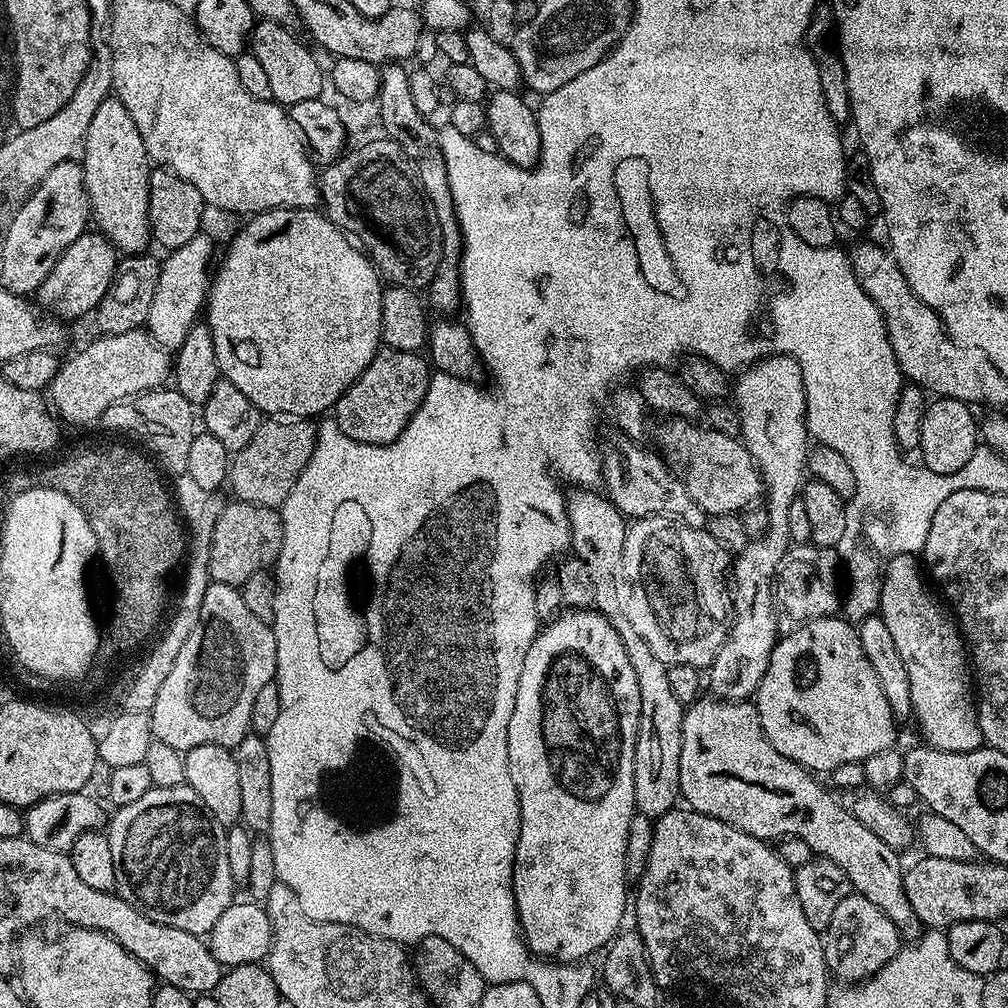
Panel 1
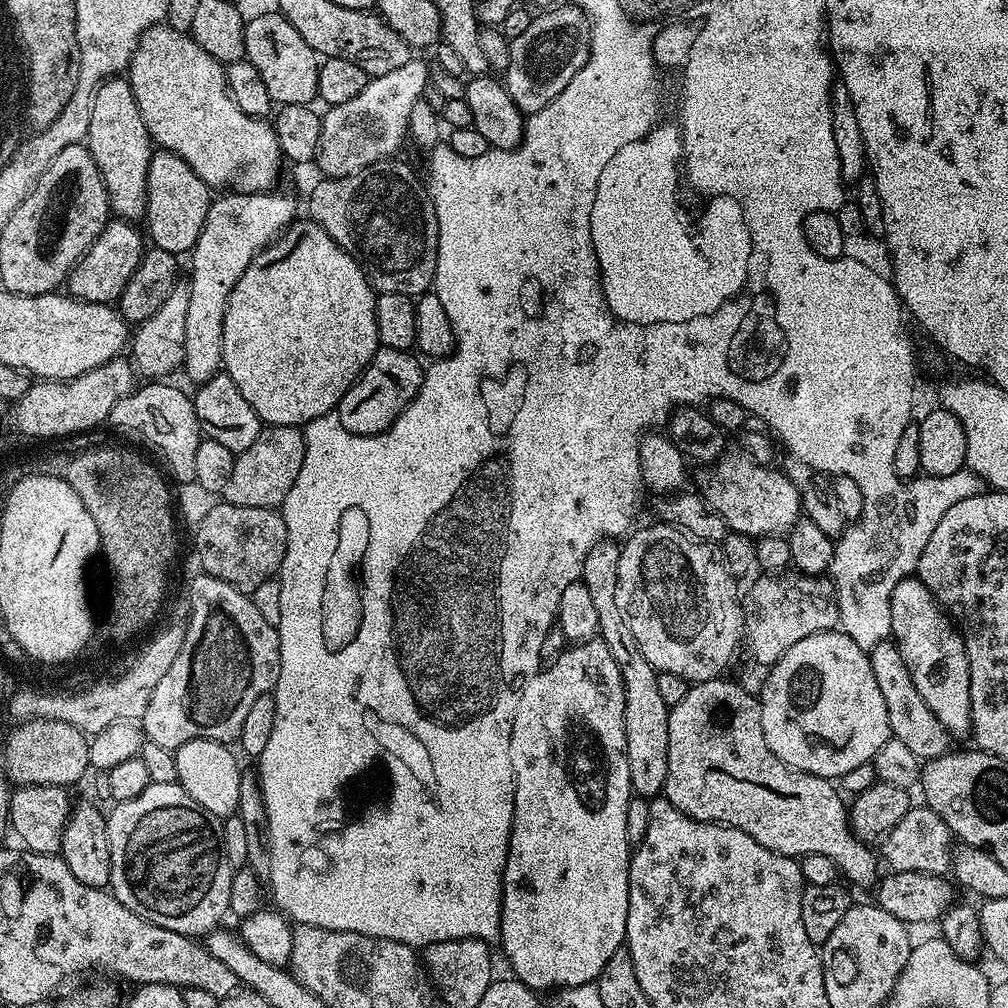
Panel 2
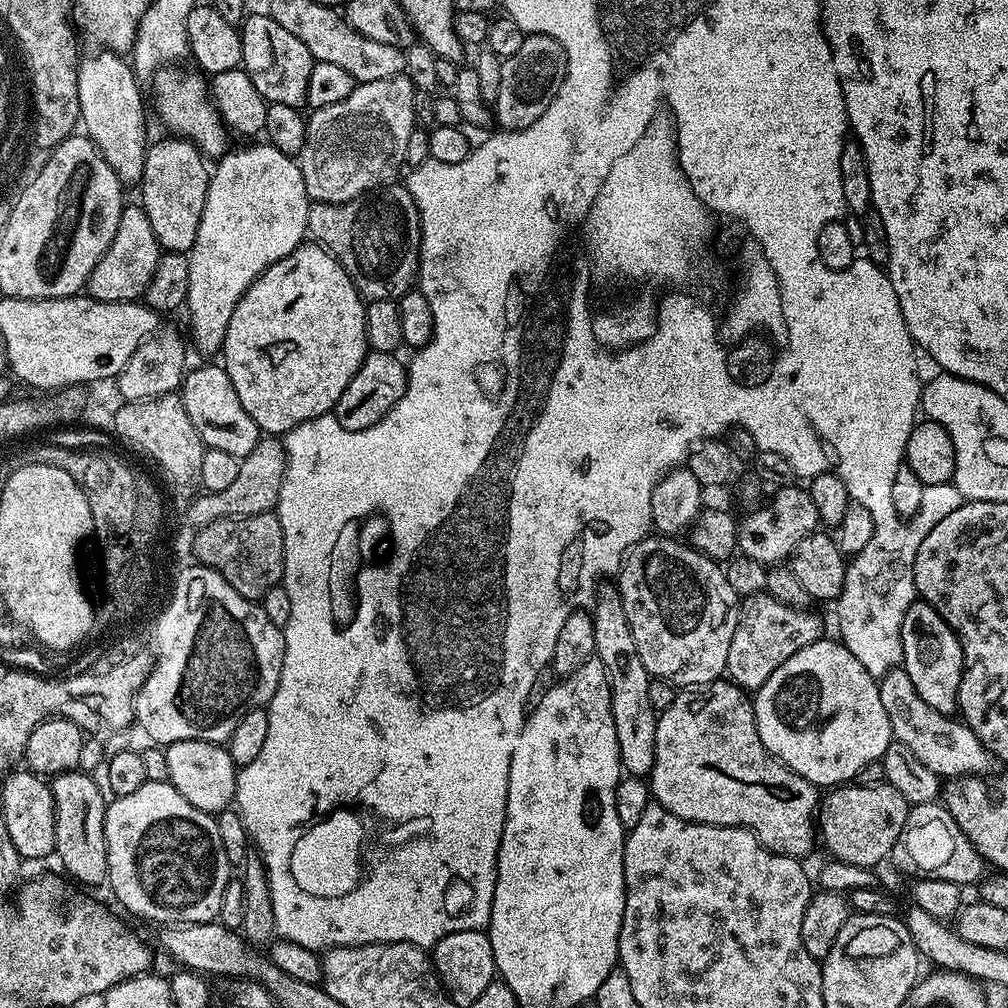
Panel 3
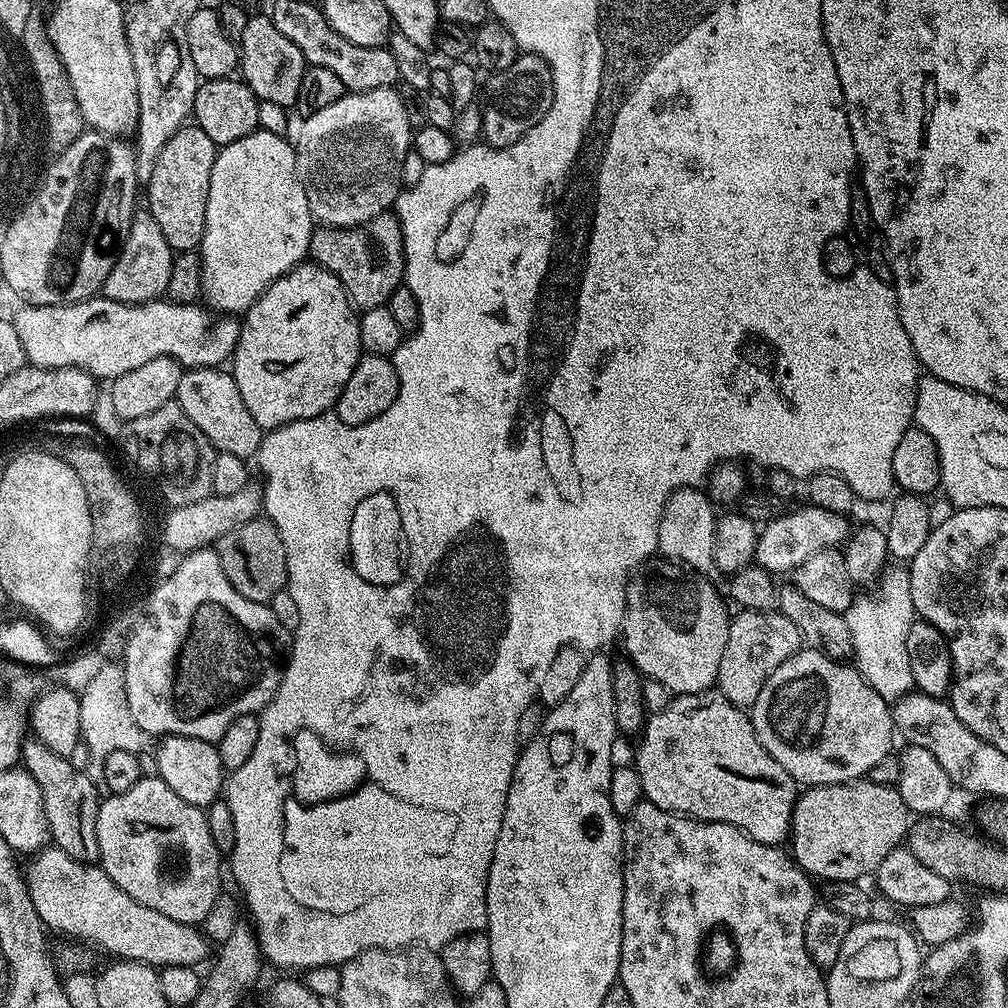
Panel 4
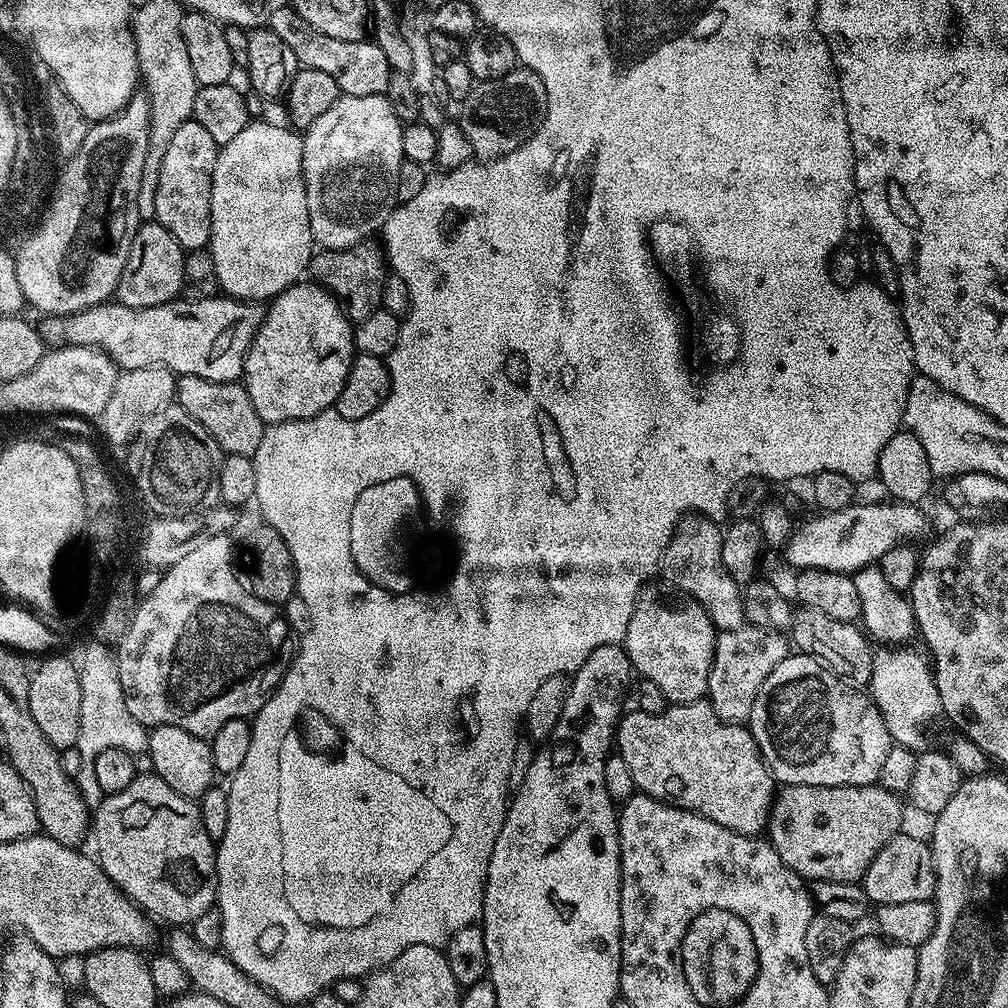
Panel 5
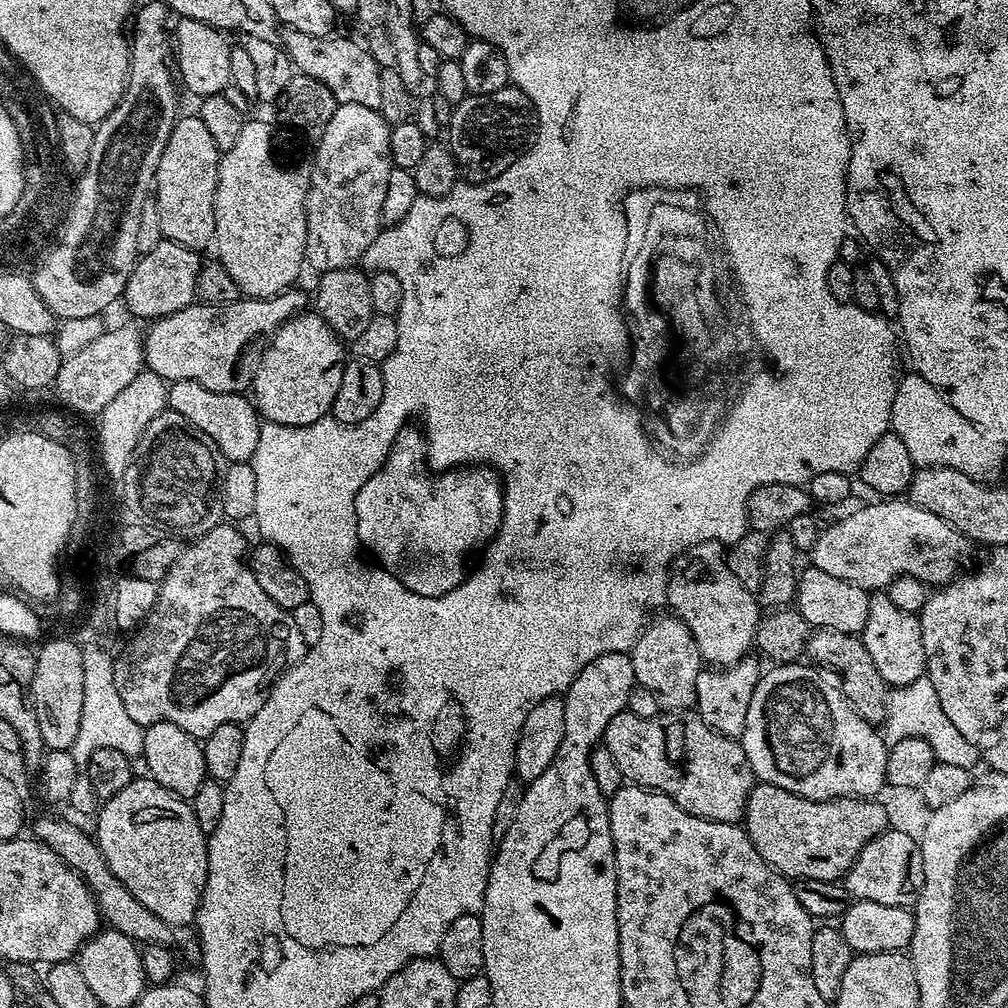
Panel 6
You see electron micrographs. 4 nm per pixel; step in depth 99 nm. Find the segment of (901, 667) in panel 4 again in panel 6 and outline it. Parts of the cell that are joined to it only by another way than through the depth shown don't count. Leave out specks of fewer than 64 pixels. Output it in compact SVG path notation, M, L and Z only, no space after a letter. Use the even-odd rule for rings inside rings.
M926 678L915 680L912 684L902 684L893 687L886 702L886 718L882 725L882 732L889 741L895 742L902 738L922 738L934 750L936 763L946 766L962 766L975 769L975 764L981 763L978 750L958 734L954 722L946 718L946 710L942 710L942 702L938 702L938 693Z

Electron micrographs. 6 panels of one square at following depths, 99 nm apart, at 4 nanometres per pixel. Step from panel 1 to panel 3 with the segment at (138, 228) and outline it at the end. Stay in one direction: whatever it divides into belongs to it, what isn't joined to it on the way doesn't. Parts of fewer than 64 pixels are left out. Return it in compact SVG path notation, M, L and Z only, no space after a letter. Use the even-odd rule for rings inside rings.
M96 50L93 56L85 55L78 70L78 102L83 131L89 140L100 148L100 153L110 162L112 169L122 182L138 182L146 162L147 147L150 143L148 128L144 125L144 96L140 93L141 81L132 71L131 63L123 55L107 50Z

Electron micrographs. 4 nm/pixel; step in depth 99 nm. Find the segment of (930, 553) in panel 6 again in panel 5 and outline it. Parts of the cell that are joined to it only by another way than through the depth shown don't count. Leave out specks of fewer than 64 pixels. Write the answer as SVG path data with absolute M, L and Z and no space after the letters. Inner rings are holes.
M853 502L848 508L837 512L816 514L813 520L808 520L797 527L788 540L782 555L793 564L793 569L817 568L818 570L834 570L855 574L862 568L875 565L891 548L905 542L916 542L919 536L928 532L928 520L915 504L887 502L888 504L860 504Z

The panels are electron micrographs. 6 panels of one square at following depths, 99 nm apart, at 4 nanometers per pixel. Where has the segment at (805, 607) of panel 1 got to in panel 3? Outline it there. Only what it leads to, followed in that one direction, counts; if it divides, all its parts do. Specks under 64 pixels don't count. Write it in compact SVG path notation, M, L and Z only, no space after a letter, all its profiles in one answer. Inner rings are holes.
M767 591L758 594L743 597L740 604L740 617L734 630L734 638L730 638L730 654L728 655L727 675L732 683L737 684L739 688L745 691L754 692L757 688L762 687L767 678L786 662L786 659L792 657L800 649L814 643L823 637L822 622L809 609L794 608L778 602Z

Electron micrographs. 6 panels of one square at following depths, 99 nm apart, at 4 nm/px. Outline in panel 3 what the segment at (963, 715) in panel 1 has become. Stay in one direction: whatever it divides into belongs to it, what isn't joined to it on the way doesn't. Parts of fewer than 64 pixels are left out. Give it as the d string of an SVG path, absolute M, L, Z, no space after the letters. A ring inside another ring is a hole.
M917 599L906 610L906 618L902 618L902 650L904 658L902 667L910 674L910 682L914 682L914 690L926 698L934 710L952 716L957 711L960 699L958 692L962 682L964 659L962 646L951 626L944 621L942 614L934 610L925 600Z

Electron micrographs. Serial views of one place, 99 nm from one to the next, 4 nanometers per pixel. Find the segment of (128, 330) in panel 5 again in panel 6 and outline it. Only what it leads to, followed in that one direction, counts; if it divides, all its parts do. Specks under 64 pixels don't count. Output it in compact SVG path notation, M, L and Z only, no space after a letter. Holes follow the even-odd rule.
M297 290L280 292L265 300L241 298L229 304L202 304L194 302L180 312L151 321L144 332L144 362L147 371L158 374L165 382L193 380L206 390L243 393L256 377L260 355L288 319L305 311L304 296Z

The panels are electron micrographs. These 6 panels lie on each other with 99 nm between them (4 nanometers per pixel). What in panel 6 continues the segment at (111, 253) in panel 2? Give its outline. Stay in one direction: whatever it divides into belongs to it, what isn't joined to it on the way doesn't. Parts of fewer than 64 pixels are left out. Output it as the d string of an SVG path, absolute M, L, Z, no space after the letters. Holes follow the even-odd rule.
M162 239L154 250L137 259L134 270L124 287L122 304L128 307L129 317L140 322L160 320L180 312L196 300L196 283L202 256L197 249L187 248L173 240ZM137 316L137 317L136 317Z

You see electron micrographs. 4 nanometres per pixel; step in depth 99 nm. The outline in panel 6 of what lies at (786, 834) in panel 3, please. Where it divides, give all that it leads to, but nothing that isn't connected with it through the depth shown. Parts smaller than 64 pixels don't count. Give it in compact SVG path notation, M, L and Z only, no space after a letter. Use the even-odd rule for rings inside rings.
M627 710L619 712L610 718L610 726L606 726L602 743L606 750L610 750L614 763L618 765L618 770L622 770L627 783L666 794L675 804L682 806L682 810L703 820L727 824L740 824L743 821L744 807L754 783L754 773L744 753L743 743L706 726L695 711L670 712L654 718L638 718Z

